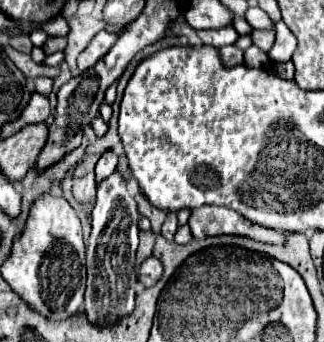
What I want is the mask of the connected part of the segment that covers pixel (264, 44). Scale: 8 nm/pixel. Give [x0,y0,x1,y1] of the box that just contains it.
[252,31,274,53]

